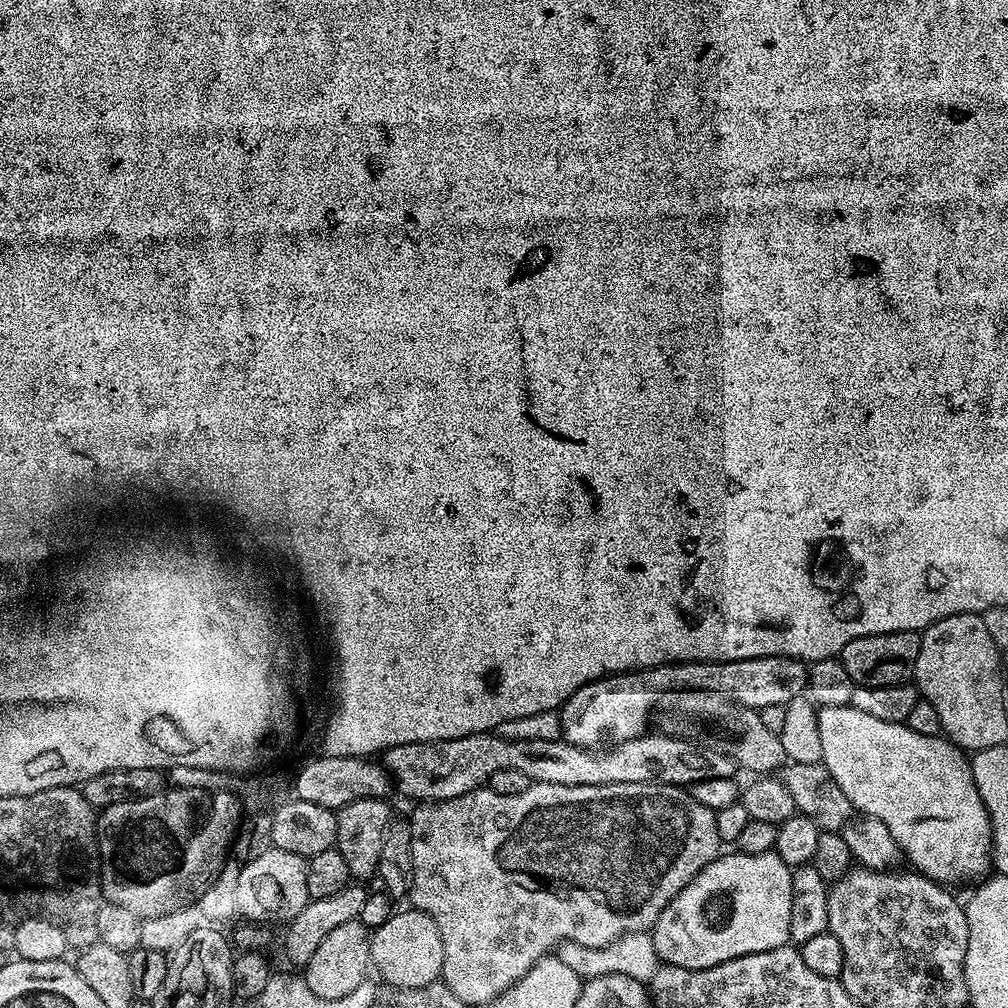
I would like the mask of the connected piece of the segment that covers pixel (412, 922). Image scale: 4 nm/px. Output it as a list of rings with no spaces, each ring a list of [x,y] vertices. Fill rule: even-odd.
[[[393,911],[389,920],[371,933],[372,968],[390,988],[421,988],[437,983],[442,977],[444,947],[442,934],[438,926],[434,926],[434,918],[425,912],[407,911]]]

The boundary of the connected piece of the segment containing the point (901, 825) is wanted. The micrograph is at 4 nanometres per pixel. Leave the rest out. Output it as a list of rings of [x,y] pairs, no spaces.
[[[851,706],[821,707],[819,729],[822,730],[824,768],[842,786],[842,794],[850,798],[857,813],[878,818],[890,830],[903,859],[909,860],[915,871],[945,886],[960,884],[963,880],[979,881],[989,875],[993,867],[991,818],[979,796],[972,761],[965,749],[957,748],[943,735],[914,734],[907,723],[882,722],[882,718],[862,714],[862,710]]]

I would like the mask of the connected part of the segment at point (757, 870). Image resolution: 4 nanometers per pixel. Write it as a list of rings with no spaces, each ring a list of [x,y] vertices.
[[[739,850],[733,853],[733,856],[721,854],[708,863],[662,910],[650,935],[654,950],[664,964],[686,970],[702,970],[725,964],[734,958],[783,948],[789,943],[793,869],[782,862],[775,851],[753,856]]]

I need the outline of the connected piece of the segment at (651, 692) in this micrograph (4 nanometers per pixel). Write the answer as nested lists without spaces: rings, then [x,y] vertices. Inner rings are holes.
[[[763,656],[749,660],[681,662],[659,668],[613,674],[583,684],[559,709],[563,739],[579,748],[603,748],[645,735],[652,707],[673,690],[717,692],[736,704],[757,710],[774,704],[788,704],[808,687],[805,661],[791,656]]]

